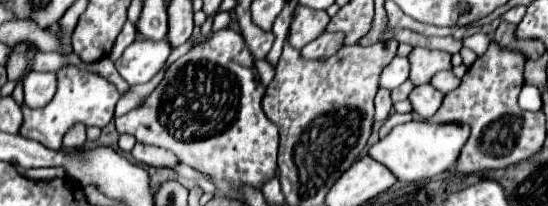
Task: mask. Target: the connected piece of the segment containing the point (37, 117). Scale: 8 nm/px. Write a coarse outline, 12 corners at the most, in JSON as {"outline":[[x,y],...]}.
{"outline":[[57,69],[43,109],[21,107],[21,135],[61,149],[75,125],[105,127],[119,91],[97,73]]}

